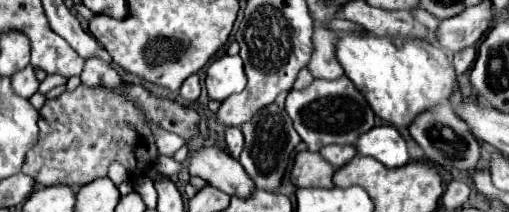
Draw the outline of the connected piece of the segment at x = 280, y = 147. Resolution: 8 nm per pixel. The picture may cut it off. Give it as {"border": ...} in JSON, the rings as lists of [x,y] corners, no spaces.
{"border":[[[270,103],[268,107],[264,107],[264,111],[258,111],[248,123],[242,123],[240,129],[244,133],[244,151],[240,155],[240,163],[244,165],[246,173],[258,189],[276,191],[284,173],[288,173],[288,169],[292,167],[296,155],[294,147],[300,143],[300,137],[292,127],[292,119],[288,117],[286,109]]]}

